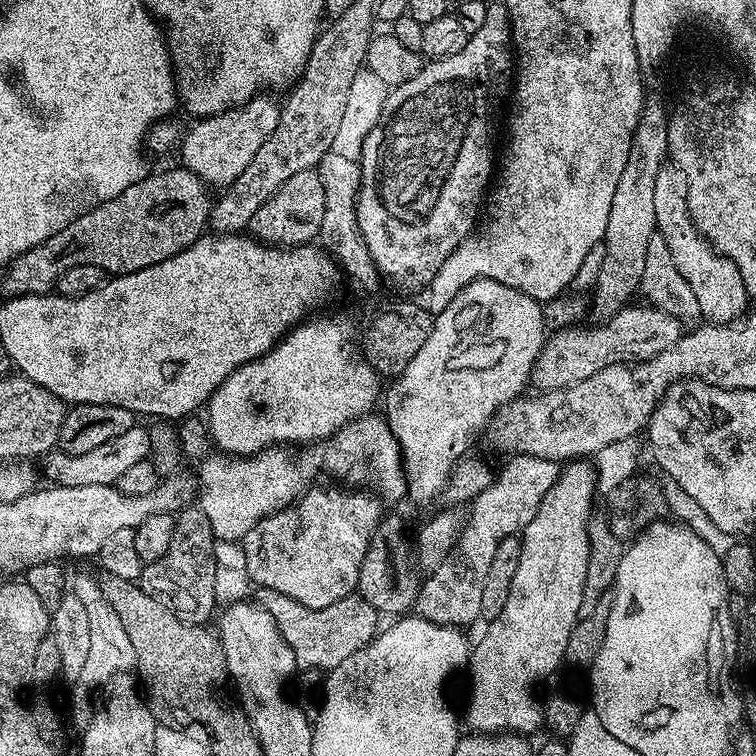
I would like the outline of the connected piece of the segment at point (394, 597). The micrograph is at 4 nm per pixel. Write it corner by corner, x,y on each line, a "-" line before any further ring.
385,515
372,535
372,541
366,550
366,558
362,558
362,570
358,574
358,582
356,583
358,595
366,602
370,602
370,606
374,606
381,614
387,614
387,612
407,613
415,605
416,595
420,593
422,583
421,577
416,577
415,571
417,572
414,567
414,548
410,540
408,544
407,538
404,537
403,522
396,516

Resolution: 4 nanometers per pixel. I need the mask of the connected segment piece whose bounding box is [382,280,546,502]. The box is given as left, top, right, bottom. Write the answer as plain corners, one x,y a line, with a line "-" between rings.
475,280
466,285
461,292
456,294
451,302
446,306
446,310
435,313
432,329
429,337
423,343
422,348
418,350
414,358
410,359
409,365
387,385
386,391
382,396
383,415
386,417
394,438
399,443
401,452
401,461
404,466
405,489
409,501
426,502
432,501
440,494
447,483
450,474
461,458
469,451
468,446
476,435
483,433
488,425
492,423
492,415
502,406
506,406
511,400
518,400
525,395
527,385
532,378
532,367
536,364
536,359
541,350
544,349
546,339
546,327
544,325
544,310
541,301
534,300
522,294
520,290
514,290
510,286
502,286
502,282
493,280

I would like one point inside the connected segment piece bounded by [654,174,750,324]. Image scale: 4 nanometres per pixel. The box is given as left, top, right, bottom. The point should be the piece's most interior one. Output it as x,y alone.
722,297

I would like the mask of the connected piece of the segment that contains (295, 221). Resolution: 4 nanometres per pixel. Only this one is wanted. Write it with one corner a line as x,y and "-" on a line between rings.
311,168
302,170
302,174
294,174
294,178
286,178
282,186
254,214
248,223
247,231
262,244
297,248
300,244
311,244
320,235
324,195
322,182
318,174

